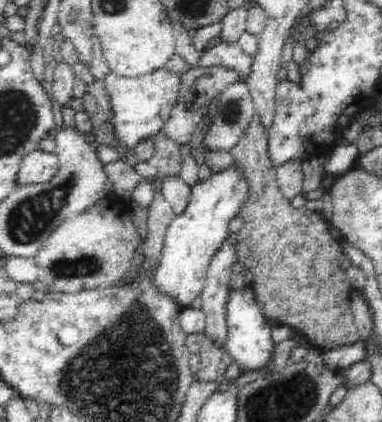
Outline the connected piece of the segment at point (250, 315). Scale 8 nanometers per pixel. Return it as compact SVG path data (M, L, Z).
M249 286L230 292L226 319L228 333L224 347L233 357L233 362L242 368L243 374L263 368L272 357L272 348L275 343L271 339L271 324L266 322L261 314L261 308Z

